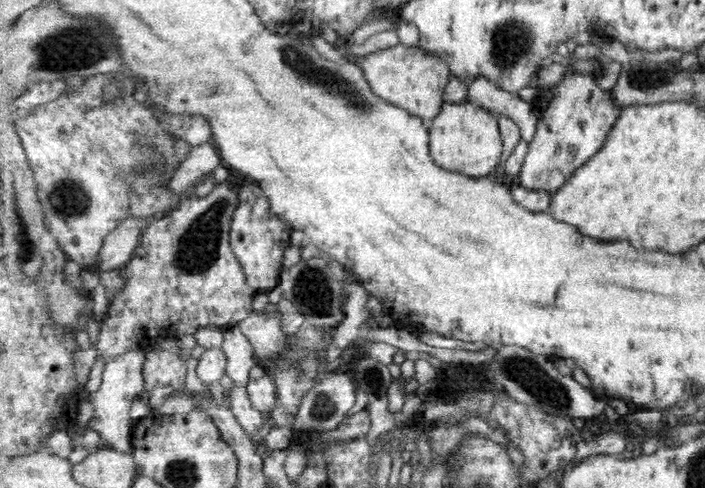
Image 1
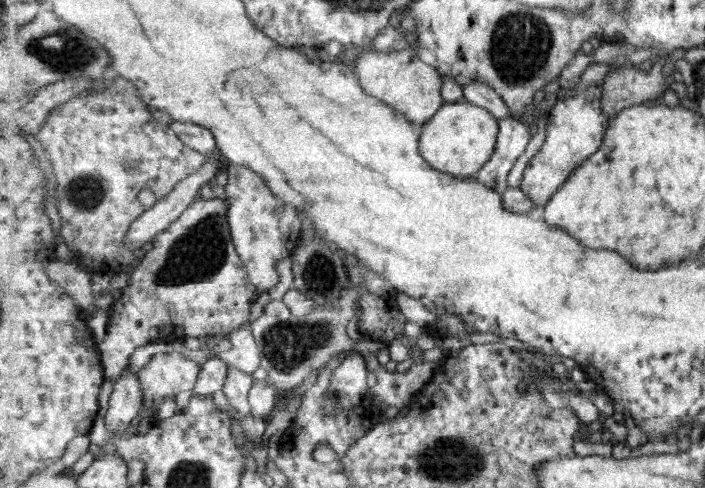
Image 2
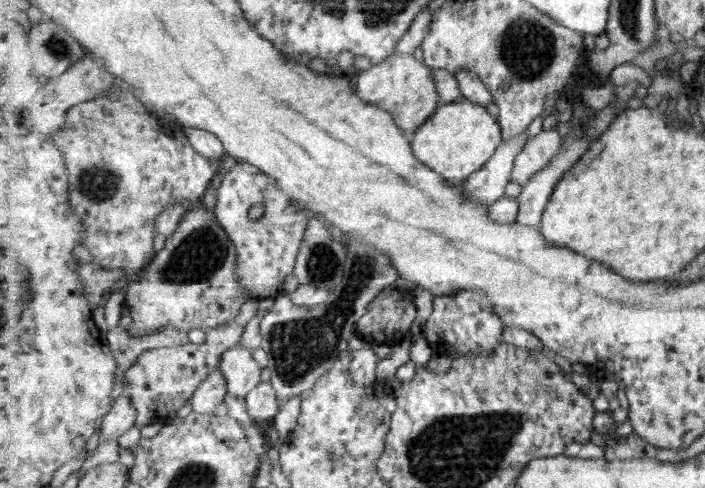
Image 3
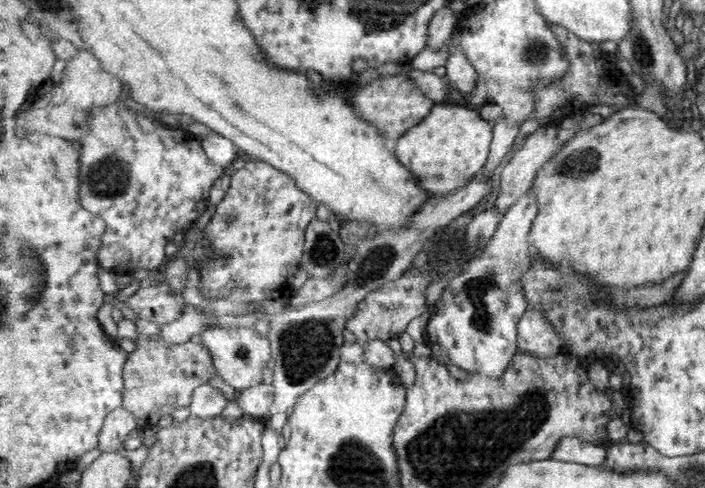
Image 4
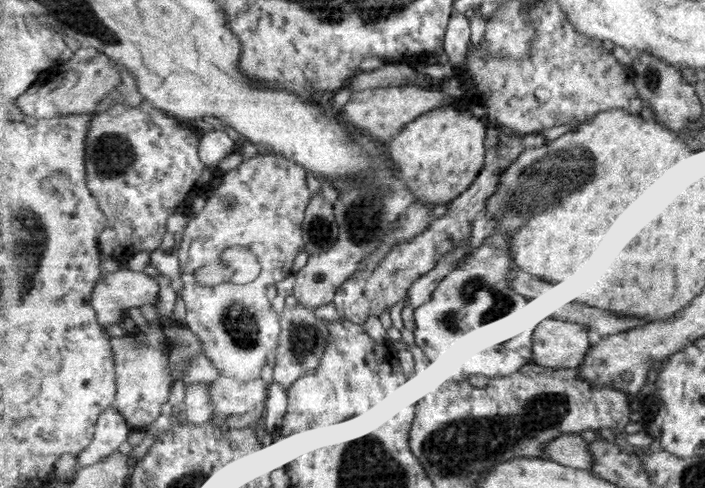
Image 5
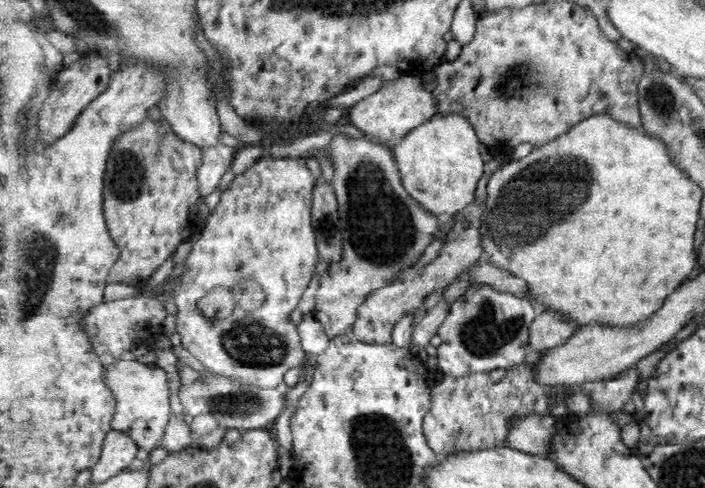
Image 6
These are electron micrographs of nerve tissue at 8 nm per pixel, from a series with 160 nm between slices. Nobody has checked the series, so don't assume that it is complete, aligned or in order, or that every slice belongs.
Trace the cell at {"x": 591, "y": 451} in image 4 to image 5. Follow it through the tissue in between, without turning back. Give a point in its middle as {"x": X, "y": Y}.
{"x": 570, "y": 451}

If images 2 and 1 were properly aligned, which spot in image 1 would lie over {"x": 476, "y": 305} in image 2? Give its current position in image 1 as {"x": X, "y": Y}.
{"x": 473, "y": 310}

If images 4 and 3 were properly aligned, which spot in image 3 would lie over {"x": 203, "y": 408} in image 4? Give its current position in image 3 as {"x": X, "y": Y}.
{"x": 203, "y": 414}

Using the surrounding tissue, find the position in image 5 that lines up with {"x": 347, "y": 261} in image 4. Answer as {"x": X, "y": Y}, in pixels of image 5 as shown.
{"x": 339, "y": 249}

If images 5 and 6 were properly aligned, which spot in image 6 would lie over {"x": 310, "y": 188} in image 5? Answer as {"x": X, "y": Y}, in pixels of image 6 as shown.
{"x": 313, "y": 194}

